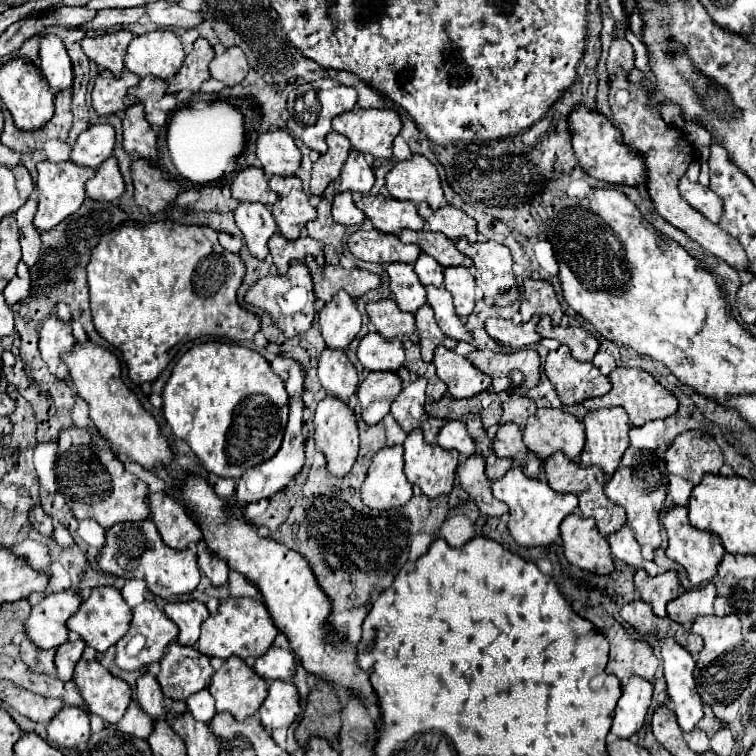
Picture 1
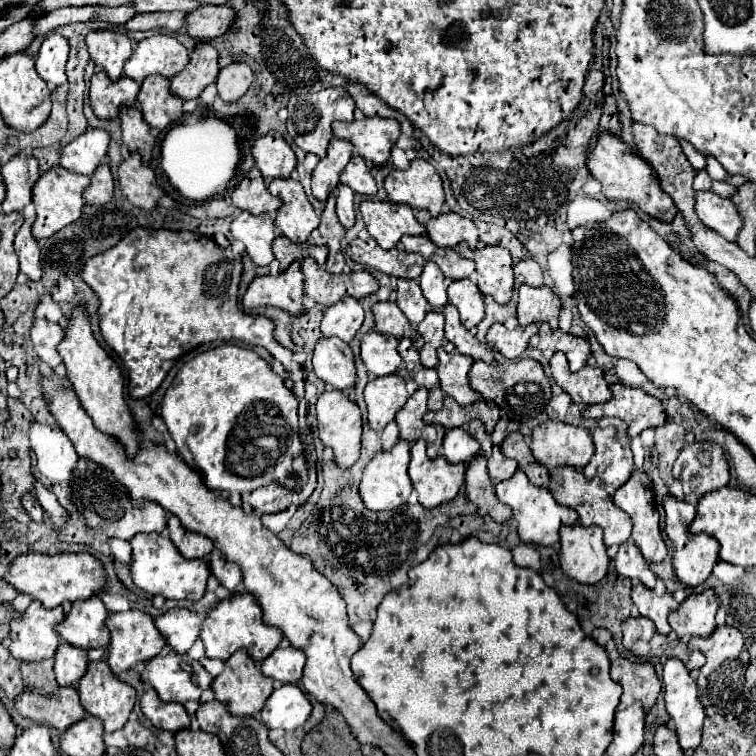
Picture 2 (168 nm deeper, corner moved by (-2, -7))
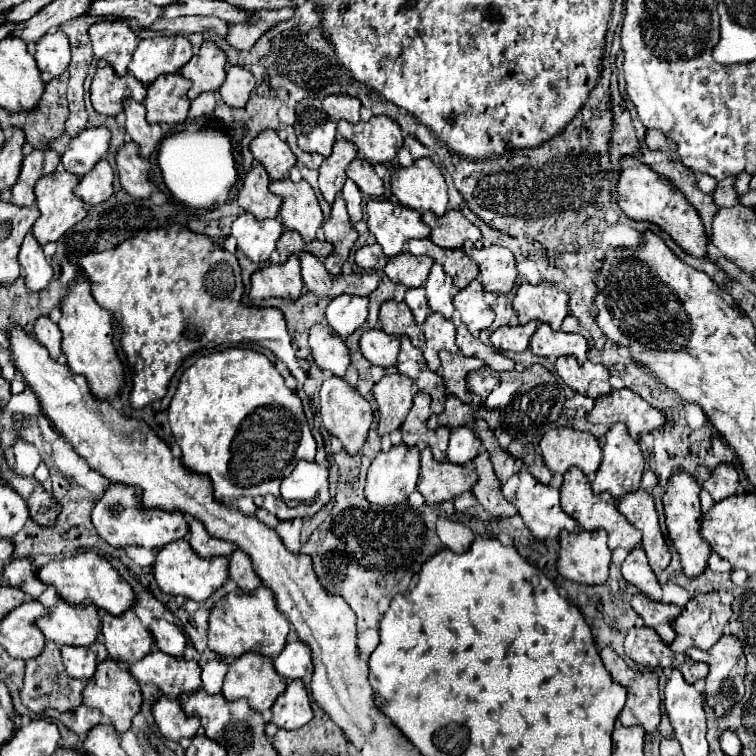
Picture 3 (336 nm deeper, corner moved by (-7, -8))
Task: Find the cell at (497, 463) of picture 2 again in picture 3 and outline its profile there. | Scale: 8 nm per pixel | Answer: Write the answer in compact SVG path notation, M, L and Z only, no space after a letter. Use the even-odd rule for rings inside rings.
M496 446L496 448L490 452L490 460L492 460L492 464L494 464L494 472L496 472L496 476L498 476L500 482L506 482L510 476L514 476L516 472L520 472L522 466L524 466L522 460L512 458L512 456L510 456L504 448L500 448L500 446Z

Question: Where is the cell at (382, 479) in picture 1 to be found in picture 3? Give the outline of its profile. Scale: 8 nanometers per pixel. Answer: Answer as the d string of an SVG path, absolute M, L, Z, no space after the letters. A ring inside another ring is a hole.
M406 444L392 446L388 452L380 452L366 480L366 498L372 504L388 506L404 502L414 490L420 474L420 452Z

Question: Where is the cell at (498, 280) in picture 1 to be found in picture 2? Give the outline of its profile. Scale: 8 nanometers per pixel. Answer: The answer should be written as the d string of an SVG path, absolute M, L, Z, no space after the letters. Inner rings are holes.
M485 247L471 253L477 265L477 285L483 295L491 295L499 305L507 305L513 295L511 255L503 247Z

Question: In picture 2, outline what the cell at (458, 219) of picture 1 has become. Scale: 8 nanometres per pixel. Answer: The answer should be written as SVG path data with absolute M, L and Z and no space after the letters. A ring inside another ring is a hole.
M421 211L419 221L427 227L427 237L437 247L455 247L461 241L465 241L471 249L475 249L477 245L475 223L453 211L441 213L439 217L429 217L425 211Z

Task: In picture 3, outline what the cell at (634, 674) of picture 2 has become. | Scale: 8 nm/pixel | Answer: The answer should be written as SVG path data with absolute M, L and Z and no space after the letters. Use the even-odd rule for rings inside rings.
M608 646L600 650L600 658L610 672L610 678L628 690L628 700L618 720L622 726L642 726L646 734L660 724L658 676L654 672L636 674L628 666L618 666L618 654Z

